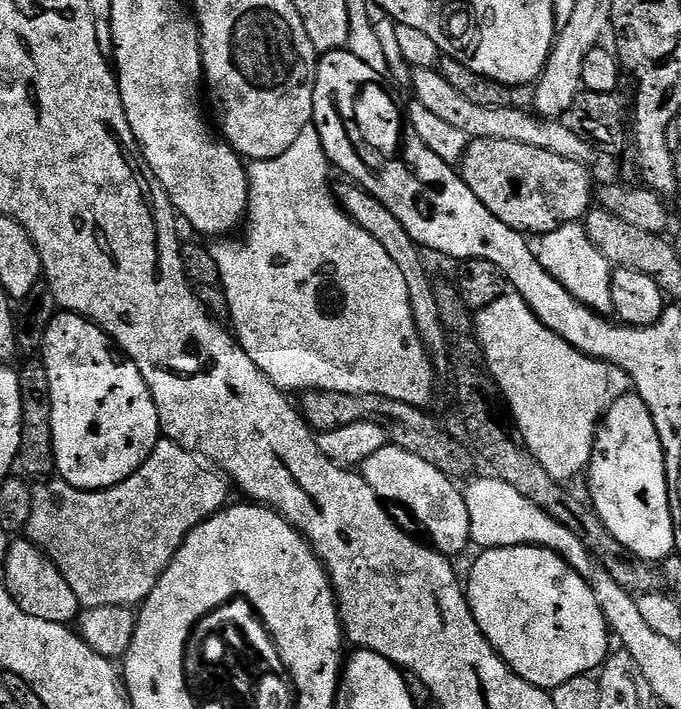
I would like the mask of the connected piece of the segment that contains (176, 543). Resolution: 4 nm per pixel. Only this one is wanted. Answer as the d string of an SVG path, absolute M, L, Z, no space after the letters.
M167 438L160 439L139 470L118 486L84 492L59 478L37 484L40 485L30 492L27 539L58 566L62 578L70 582L70 590L74 590L85 609L132 608L143 604L185 538L230 500L229 481L219 471Z

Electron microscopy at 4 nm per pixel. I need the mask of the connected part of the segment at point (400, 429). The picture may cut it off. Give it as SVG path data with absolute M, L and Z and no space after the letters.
M308 390L299 397L298 411L308 427L316 434L338 430L354 422L374 422L374 426L382 426L382 430L386 430L389 441L395 447L406 450L410 454L418 454L422 462L430 462L430 466L442 470L442 474L461 478L460 476L466 475L472 468L473 453L463 443L460 445L434 417L427 416L424 413L427 411L423 407L414 404L391 400L382 394L346 394Z

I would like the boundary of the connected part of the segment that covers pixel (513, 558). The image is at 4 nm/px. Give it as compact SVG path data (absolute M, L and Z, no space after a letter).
M519 544L518 546L506 546L505 548L486 548L479 553L480 557L472 564L472 569L468 572L468 580L466 576L466 595L468 597L468 605L474 614L474 618L478 622L478 626L482 630L482 634L490 642L492 649L503 658L506 666L514 674L518 674L518 678L522 678L526 682L530 682L535 688L551 690L562 686L562 682L570 682L570 678L578 678L595 673L597 669L603 665L604 661L610 655L610 647L608 648L608 640L610 641L610 629L608 623L604 620L602 610L598 606L598 598L594 598L592 593L592 585L587 579L584 580L571 568L569 561L565 557L559 556L554 550L549 548L539 548L534 544Z

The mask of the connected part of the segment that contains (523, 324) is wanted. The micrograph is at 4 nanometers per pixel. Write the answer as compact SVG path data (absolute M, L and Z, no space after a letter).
M505 294L498 302L479 309L474 316L476 338L480 341L486 368L492 371L491 379L496 379L495 387L504 391L508 399L507 411L516 421L518 430L526 446L538 462L555 478L576 476L585 471L592 463L592 446L596 442L598 425L609 403L608 372L601 361L578 351L570 342L558 338L554 330L542 326L542 322L530 310L530 306L521 296Z

